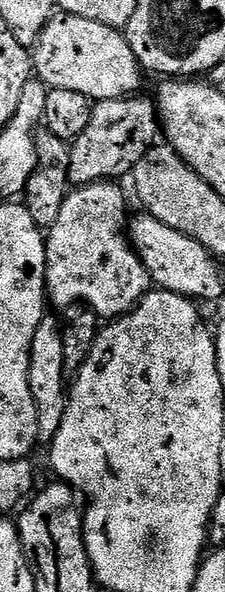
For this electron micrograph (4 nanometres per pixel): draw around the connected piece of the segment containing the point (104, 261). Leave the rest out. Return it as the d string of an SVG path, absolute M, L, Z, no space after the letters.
M104 182L84 184L68 191L57 222L46 233L45 296L57 307L86 306L100 318L118 318L127 315L152 287L150 272L125 235L129 228L127 196L119 186Z

